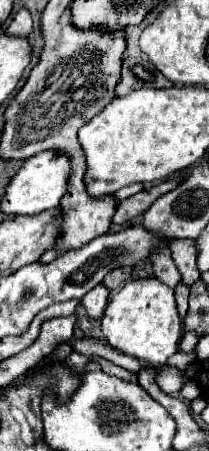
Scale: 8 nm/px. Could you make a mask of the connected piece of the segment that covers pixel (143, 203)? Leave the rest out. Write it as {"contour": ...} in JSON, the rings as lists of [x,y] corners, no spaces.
{"contour":[[[165,180],[161,184],[155,184],[153,188],[147,188],[147,190],[141,190],[139,194],[131,196],[129,200],[123,200],[117,210],[115,210],[115,216],[111,220],[111,226],[113,228],[121,228],[125,224],[129,224],[129,220],[135,220],[135,216],[143,214],[159,196],[167,194],[169,190],[173,190],[175,186],[179,184],[179,180]]]}

